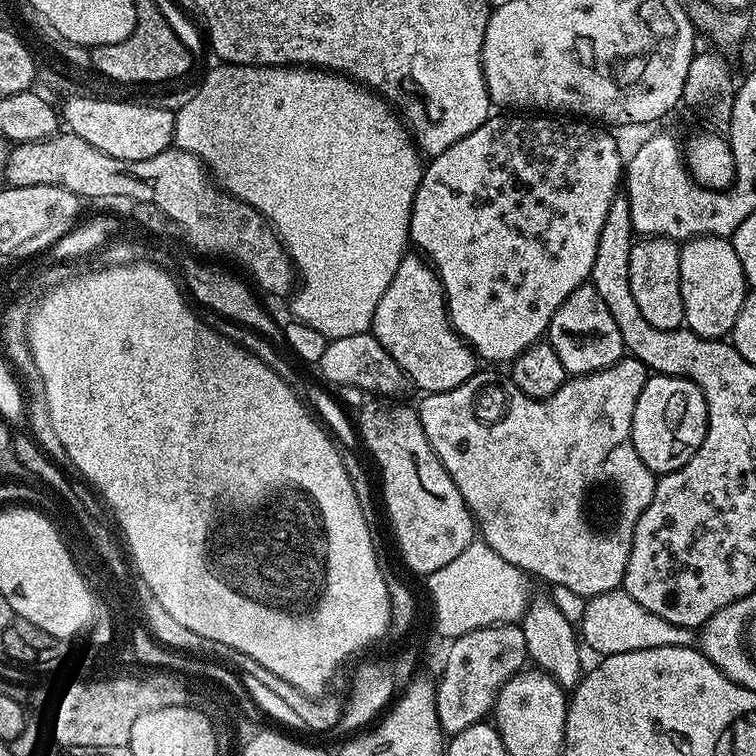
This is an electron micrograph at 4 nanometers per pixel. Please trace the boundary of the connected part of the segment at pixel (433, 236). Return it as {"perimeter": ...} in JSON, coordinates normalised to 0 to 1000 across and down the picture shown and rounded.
{"perimeter":[[[667,151],[672,153],[652,152],[642,164],[632,167],[632,172],[627,172],[627,177],[616,177],[616,183],[611,183],[606,188],[601,188],[601,193],[595,193],[595,198],[585,198],[585,204],[570,208],[565,213],[561,224],[561,234],[556,237],[553,251],[548,257],[548,272],[542,283],[542,304],[540,306],[540,316],[546,324],[550,323],[562,344],[577,356],[577,364],[582,368],[582,377],[587,381],[587,397],[593,402],[593,425],[598,429],[598,435],[604,439],[616,454],[623,458],[626,466],[636,478],[647,476],[647,483],[667,484],[683,475],[694,466],[702,455],[716,454],[717,446],[724,440],[728,426],[733,421],[733,415],[738,410],[738,405],[743,405],[743,399],[749,399],[749,394],[754,394],[754,389],[759,384],[765,384],[765,378],[779,374],[783,364],[783,353],[786,352],[786,331],[791,331],[791,313],[796,310],[796,294],[802,294],[802,278],[807,278],[807,267],[817,258],[817,250],[823,243],[823,206],[820,212],[820,196],[815,192],[815,185],[808,180],[803,168],[795,167],[788,161],[774,161],[767,156],[737,156],[730,151]]]}

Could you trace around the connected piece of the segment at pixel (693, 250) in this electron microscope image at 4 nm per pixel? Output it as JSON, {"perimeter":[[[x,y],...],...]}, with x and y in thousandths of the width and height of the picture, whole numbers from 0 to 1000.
{"perimeter":[[[917,312],[899,323],[899,382],[905,429],[929,447],[950,450],[967,440],[984,403],[987,372],[981,347],[971,336],[967,316],[955,312]]]}

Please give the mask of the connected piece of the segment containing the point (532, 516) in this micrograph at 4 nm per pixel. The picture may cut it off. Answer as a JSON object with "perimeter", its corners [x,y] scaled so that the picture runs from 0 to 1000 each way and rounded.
{"perimeter":[[[827,470],[806,487],[778,492],[772,497],[757,497],[747,503],[742,513],[733,516],[733,521],[728,521],[728,526],[721,529],[708,529],[690,521],[690,516],[685,516],[685,511],[680,511],[677,501],[668,493],[667,497],[661,493],[665,491],[646,491],[651,492],[631,489],[620,503],[611,505],[611,511],[601,511],[601,516],[565,520],[560,525],[561,530],[553,534],[558,569],[563,569],[563,579],[574,595],[574,601],[579,601],[590,627],[595,627],[601,643],[606,643],[616,669],[623,675],[634,713],[646,720],[648,728],[664,733],[664,738],[669,738],[669,743],[687,751],[689,758],[698,761],[700,757],[701,761],[710,762],[712,766],[721,767],[725,772],[737,772],[738,776],[747,778],[749,782],[758,783],[762,788],[782,791],[791,786],[816,782],[825,771],[828,743],[833,738],[833,722],[839,717],[839,696],[844,696],[844,685],[849,685],[849,675],[854,675],[854,669],[860,669],[860,659],[865,659],[868,647],[869,631],[853,616],[849,606],[844,606],[844,595],[839,595],[836,583],[839,532],[844,532],[844,521],[849,521],[849,511],[858,500],[860,488],[841,472]]]}

